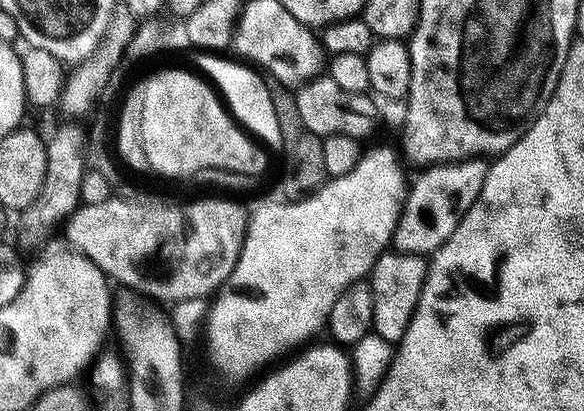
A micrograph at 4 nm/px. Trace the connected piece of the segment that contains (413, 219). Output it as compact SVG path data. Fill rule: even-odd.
M473 158L462 162L449 162L439 166L421 169L416 183L409 185L403 206L400 207L400 218L392 233L391 245L402 254L431 256L436 249L458 228L462 216L478 200L482 184L488 175L489 163L483 158Z

